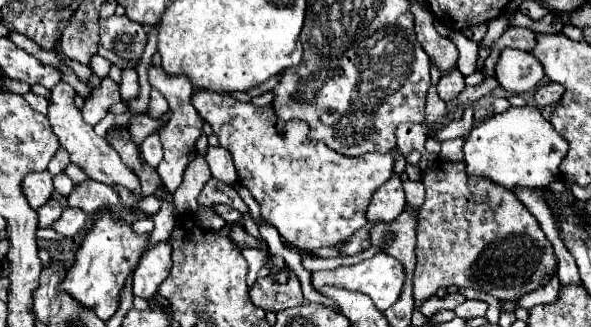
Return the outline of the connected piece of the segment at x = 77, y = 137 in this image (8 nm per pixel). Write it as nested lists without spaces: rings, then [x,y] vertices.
[[[58,82],[52,90],[50,90],[50,106],[48,106],[48,120],[52,124],[54,134],[58,136],[60,146],[70,154],[70,162],[76,164],[78,168],[82,168],[82,172],[88,174],[88,178],[108,184],[108,186],[126,186],[128,190],[132,190],[136,196],[140,196],[140,180],[138,176],[120,160],[118,152],[106,144],[104,138],[100,138],[94,128],[90,124],[86,124],[82,120],[80,110],[74,106],[74,88],[66,82]]]

